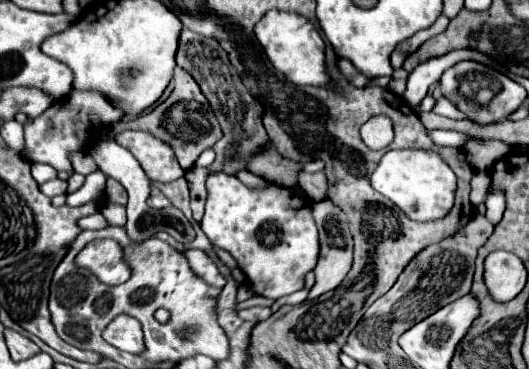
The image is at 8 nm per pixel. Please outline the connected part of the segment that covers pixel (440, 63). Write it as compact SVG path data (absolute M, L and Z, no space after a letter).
M457 49L457 51L451 51L443 57L437 57L437 59L429 59L425 63L421 63L417 69L413 69L407 77L407 87L405 87L405 101L417 109L419 103L423 101L423 97L427 95L427 89L439 81L439 77L443 75L451 65L463 61L463 59L473 59L473 61L479 61L479 63L489 63L491 57L487 57L485 53L477 51L477 49Z

